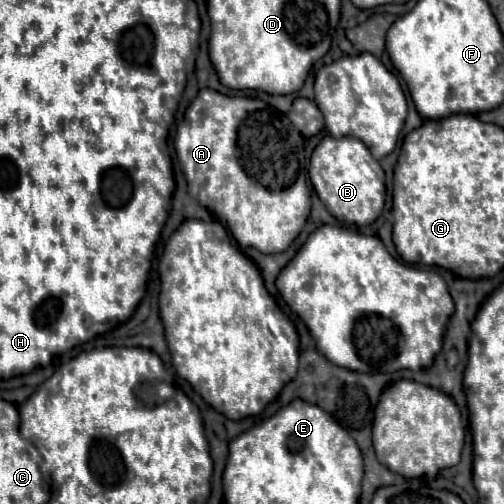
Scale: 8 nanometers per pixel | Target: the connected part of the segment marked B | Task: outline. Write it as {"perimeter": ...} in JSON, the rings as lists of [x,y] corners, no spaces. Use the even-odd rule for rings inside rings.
{"perimeter":[[[325,135],[311,155],[309,179],[327,207],[327,211],[347,225],[371,225],[385,205],[385,183],[379,163],[371,157],[367,145],[355,137],[335,139]]]}

